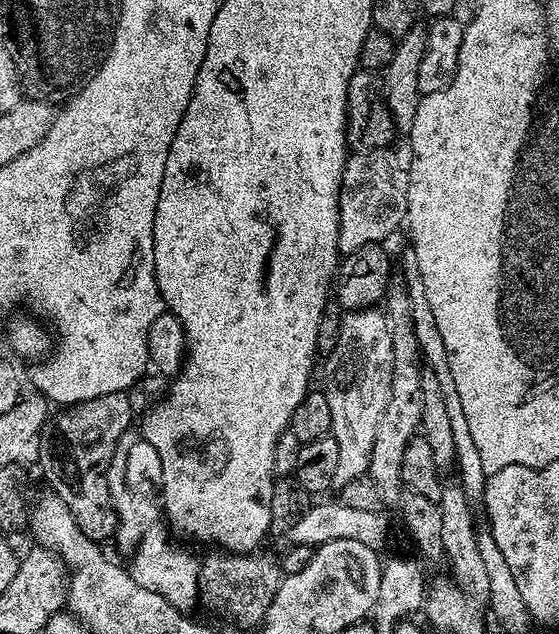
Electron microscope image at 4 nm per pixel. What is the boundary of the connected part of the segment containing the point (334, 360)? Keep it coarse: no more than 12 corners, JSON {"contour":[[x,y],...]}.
{"contour":[[384,310],[345,311],[323,384],[333,487],[369,470],[391,397]]}

